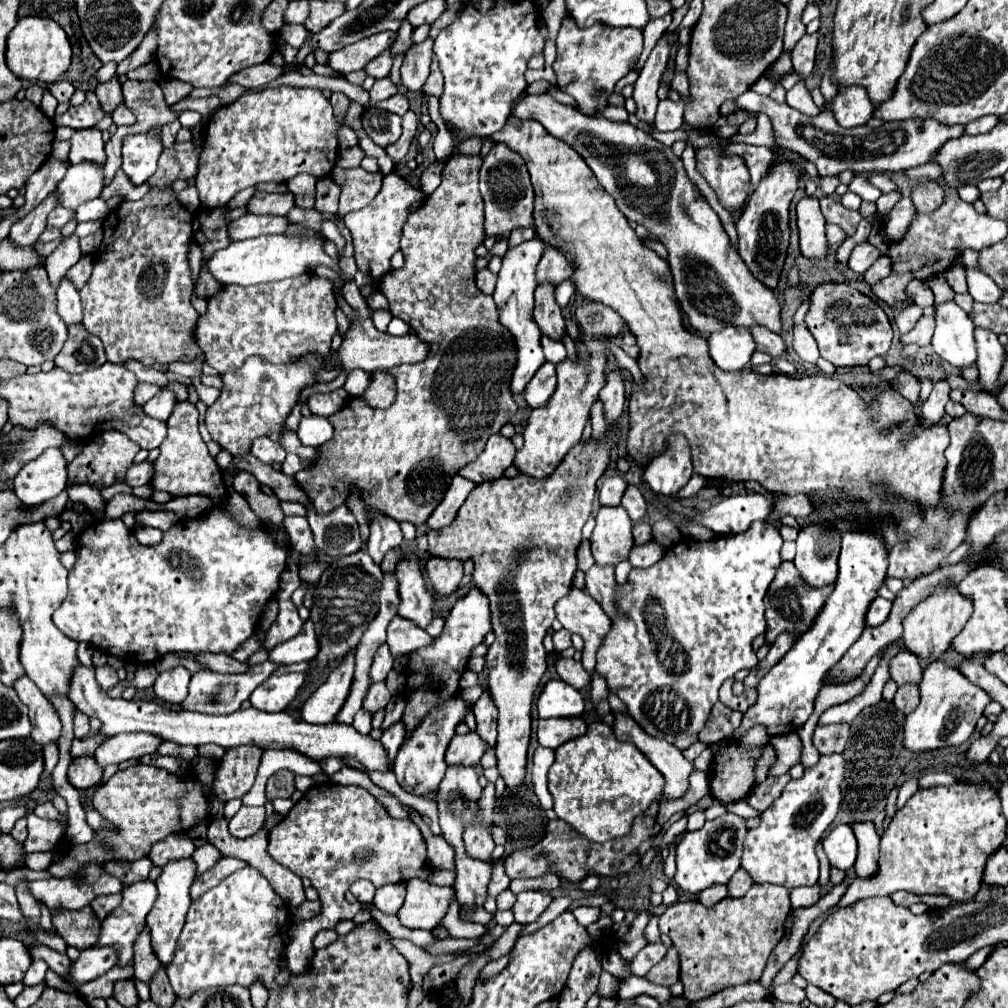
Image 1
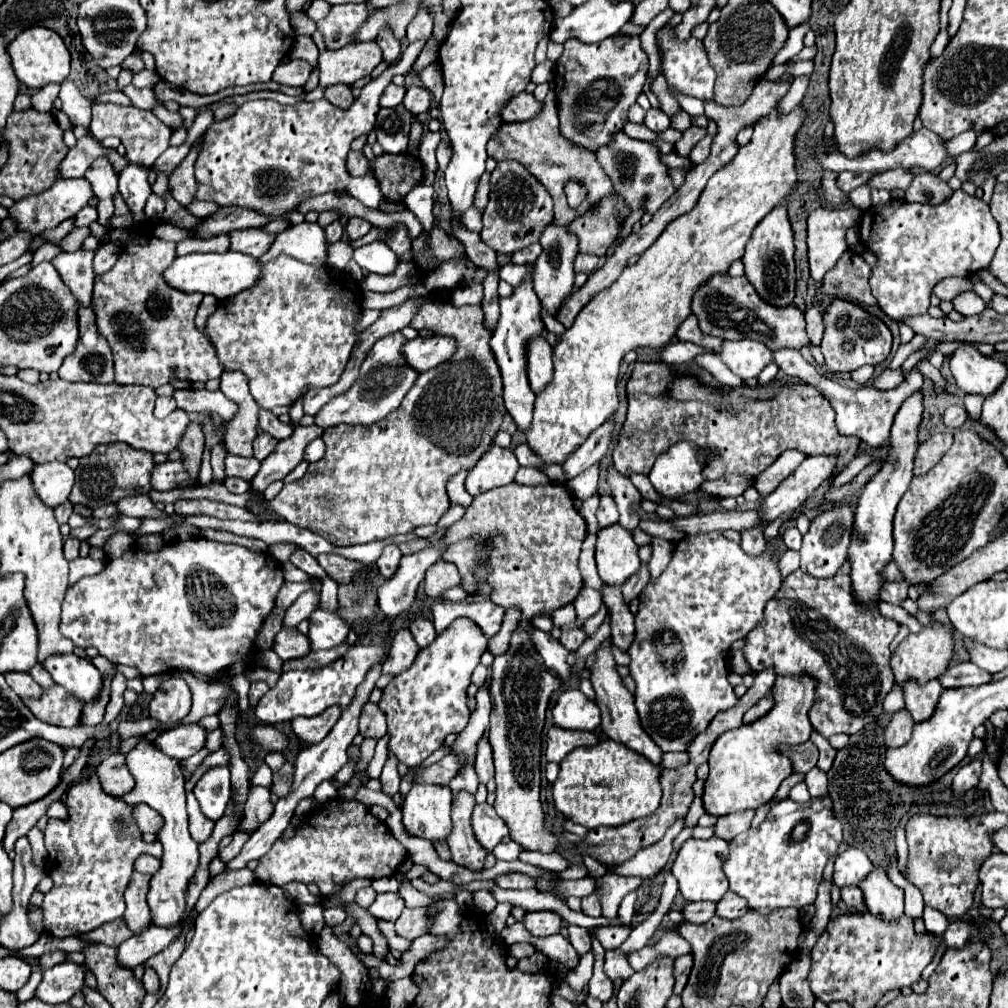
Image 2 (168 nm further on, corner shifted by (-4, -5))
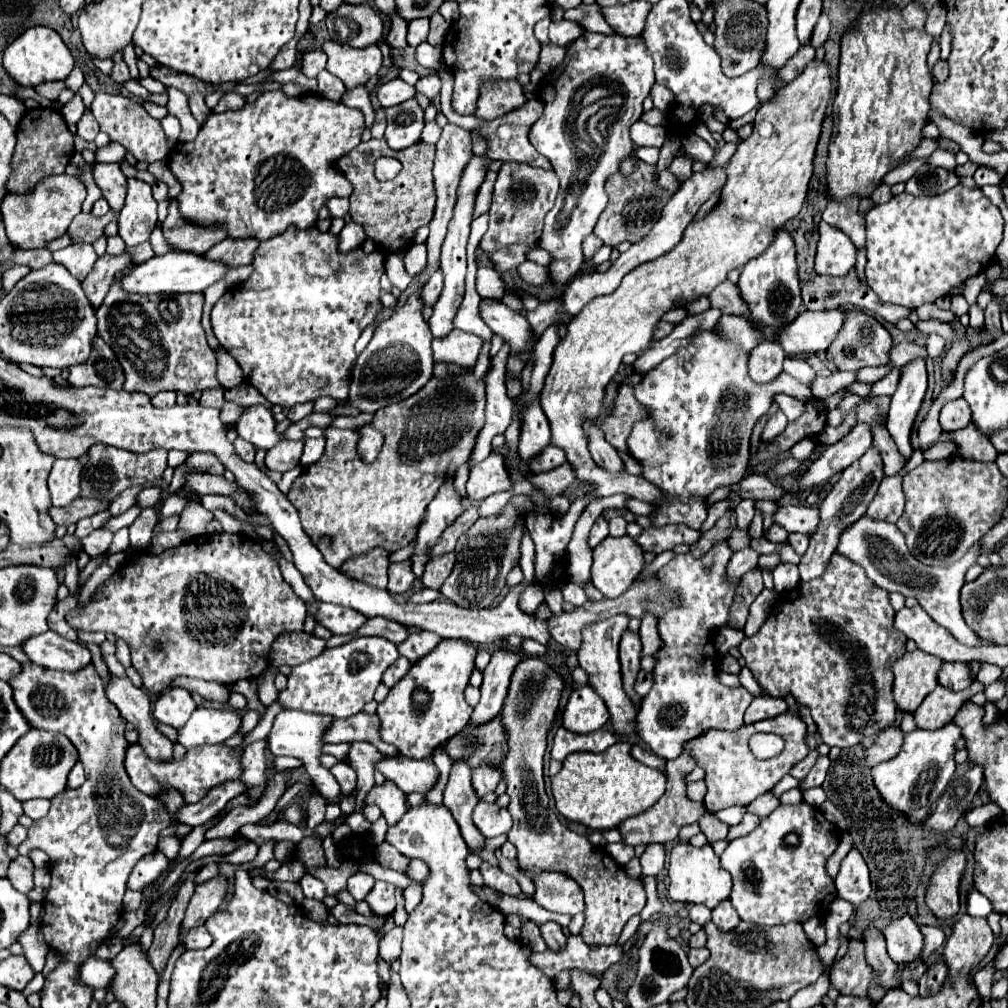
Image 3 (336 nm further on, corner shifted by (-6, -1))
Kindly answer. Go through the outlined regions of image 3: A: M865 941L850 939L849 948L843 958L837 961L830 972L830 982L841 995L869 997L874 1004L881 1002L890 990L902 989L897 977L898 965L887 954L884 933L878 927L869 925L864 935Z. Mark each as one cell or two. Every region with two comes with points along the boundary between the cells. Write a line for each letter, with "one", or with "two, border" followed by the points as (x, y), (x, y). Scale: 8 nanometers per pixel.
A: two, border (865, 941), (863, 943), (864, 958), (873, 971), (873, 979), (867, 989), (867, 996)

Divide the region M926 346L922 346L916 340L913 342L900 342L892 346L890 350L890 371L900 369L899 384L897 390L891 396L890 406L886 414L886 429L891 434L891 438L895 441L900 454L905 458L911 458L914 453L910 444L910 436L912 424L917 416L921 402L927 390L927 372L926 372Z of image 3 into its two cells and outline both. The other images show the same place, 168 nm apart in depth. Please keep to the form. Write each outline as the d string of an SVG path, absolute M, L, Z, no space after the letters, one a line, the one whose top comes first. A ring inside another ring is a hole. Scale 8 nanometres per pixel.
M916 340L913 342L900 342L892 346L890 350L890 371L900 369L903 367L904 363L914 360L914 358L923 357L926 359L927 350L926 346L922 346Z
M918 357L900 367L899 384L890 397L890 406L886 414L886 429L900 454L908 459L914 453L910 444L912 424L928 386L925 365L925 359Z

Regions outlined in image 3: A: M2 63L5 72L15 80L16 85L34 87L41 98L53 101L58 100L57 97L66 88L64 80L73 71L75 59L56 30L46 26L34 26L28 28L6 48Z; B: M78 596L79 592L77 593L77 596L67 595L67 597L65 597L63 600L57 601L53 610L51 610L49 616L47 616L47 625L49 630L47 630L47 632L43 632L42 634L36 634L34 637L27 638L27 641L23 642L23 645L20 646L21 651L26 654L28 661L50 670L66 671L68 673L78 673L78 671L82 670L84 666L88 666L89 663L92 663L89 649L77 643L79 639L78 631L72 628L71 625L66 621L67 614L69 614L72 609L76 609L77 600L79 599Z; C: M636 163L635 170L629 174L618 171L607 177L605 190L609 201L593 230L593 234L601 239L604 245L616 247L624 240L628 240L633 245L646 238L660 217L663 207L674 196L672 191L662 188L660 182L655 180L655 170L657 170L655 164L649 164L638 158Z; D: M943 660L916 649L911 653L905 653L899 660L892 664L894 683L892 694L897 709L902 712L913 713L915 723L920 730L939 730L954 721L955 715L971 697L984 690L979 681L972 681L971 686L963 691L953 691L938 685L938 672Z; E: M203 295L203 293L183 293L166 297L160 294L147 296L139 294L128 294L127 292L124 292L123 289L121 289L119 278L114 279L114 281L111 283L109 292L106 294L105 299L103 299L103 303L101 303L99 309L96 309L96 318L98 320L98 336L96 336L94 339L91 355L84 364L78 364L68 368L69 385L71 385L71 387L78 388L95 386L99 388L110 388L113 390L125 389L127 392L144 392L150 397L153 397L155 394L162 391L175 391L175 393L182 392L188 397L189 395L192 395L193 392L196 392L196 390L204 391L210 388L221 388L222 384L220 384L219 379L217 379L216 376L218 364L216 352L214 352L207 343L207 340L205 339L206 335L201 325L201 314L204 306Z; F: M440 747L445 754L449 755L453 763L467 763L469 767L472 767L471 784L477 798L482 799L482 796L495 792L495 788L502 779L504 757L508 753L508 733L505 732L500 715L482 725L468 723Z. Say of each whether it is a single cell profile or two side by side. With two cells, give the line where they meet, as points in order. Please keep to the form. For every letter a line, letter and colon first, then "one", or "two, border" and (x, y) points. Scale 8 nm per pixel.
A: two, border (63, 81), (43, 81), (33, 86)
B: two, border (49, 630), (51, 629), (76, 643)
C: one
D: two, border (938, 685), (922, 700), (914, 710), (914, 713)
E: two, border (98, 336), (110, 348), (119, 362), (124, 375), (124, 388)
F: two, border (472, 767), (480, 762), (486, 762), (500, 771)

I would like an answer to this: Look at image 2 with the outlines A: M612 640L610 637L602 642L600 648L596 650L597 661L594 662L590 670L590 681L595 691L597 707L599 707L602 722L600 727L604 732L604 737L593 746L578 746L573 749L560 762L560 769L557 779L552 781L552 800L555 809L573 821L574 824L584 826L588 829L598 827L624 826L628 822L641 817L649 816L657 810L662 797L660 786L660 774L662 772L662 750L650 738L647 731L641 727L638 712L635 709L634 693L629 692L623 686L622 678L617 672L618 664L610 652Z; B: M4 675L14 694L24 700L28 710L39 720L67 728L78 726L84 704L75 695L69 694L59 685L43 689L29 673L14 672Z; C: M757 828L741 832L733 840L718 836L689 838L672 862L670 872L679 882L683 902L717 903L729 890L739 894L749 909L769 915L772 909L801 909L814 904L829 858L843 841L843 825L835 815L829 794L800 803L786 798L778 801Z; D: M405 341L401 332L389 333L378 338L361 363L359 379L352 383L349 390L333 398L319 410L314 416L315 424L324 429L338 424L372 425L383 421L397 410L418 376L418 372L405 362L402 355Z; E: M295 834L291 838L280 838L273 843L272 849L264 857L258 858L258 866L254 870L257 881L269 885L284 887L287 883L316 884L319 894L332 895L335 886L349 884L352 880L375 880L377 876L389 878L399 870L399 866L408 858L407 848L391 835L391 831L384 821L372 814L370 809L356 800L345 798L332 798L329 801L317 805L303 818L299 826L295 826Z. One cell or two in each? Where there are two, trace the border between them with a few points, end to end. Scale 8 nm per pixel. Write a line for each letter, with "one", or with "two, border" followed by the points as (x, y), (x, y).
A: two, border (604, 736), (634, 749), (661, 769)
B: two, border (44, 689), (39, 697), (25, 696), (22, 698)
C: two, border (730, 841), (728, 856), (721, 866), (730, 889)
D: one
E: one

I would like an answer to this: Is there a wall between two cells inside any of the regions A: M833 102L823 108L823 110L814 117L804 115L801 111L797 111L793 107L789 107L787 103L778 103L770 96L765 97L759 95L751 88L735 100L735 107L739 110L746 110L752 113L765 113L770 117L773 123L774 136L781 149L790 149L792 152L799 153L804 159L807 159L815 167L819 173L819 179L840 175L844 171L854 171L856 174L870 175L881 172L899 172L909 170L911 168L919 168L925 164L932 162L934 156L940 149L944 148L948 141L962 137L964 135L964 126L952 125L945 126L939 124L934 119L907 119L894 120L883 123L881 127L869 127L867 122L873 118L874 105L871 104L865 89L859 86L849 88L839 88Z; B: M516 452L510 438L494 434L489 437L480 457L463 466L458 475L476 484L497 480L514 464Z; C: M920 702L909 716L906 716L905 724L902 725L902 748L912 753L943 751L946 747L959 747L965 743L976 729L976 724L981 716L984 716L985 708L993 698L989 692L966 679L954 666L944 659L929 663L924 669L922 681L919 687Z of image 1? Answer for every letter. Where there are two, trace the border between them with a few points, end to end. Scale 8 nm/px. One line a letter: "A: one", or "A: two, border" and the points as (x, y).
A: two, border (829, 106), (833, 116), (842, 126), (850, 127), (866, 124)
B: one
C: one

